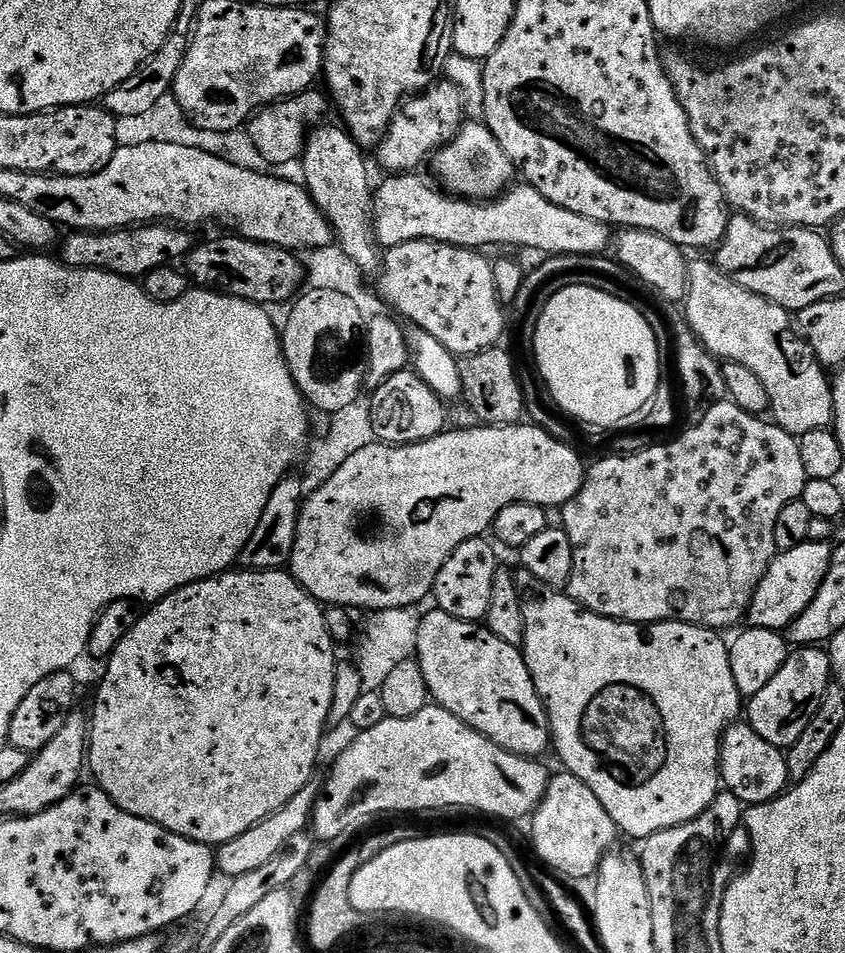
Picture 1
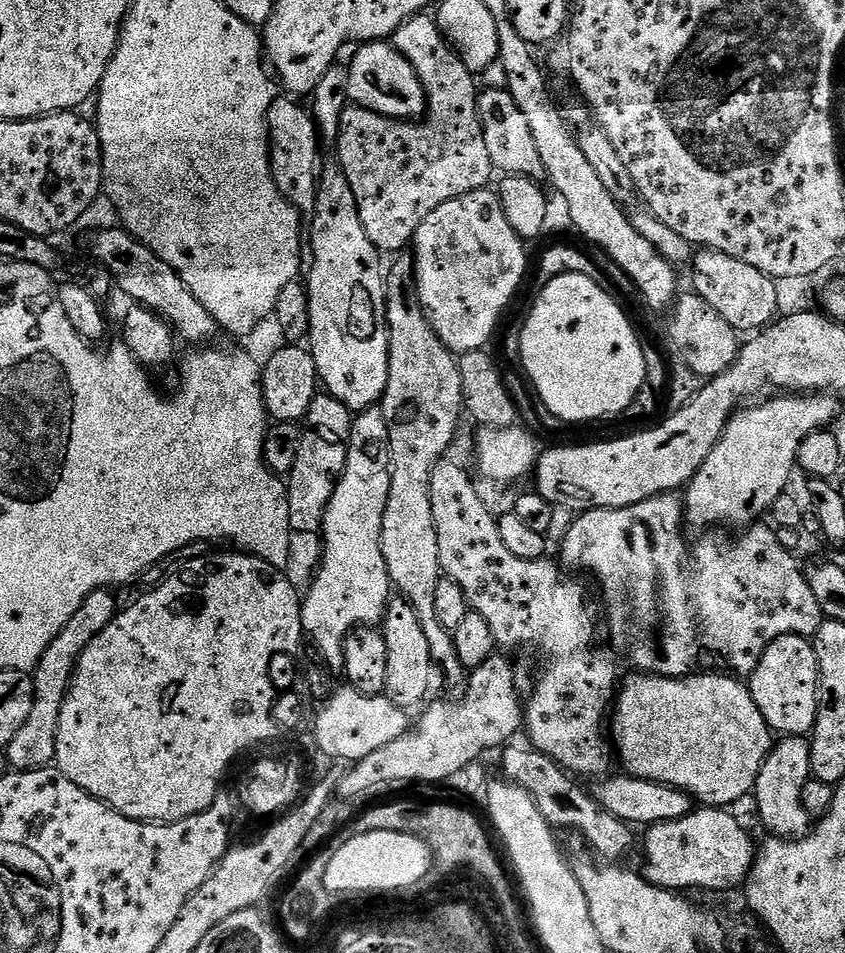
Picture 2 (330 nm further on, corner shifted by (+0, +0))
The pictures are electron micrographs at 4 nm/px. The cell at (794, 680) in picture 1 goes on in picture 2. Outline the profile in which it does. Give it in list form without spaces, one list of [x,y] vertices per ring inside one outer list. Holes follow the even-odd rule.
[[[785,736],[777,739],[768,752],[766,762],[762,770],[758,770],[758,778],[754,789],[756,796],[756,812],[760,815],[760,824],[768,831],[769,837],[778,840],[798,840],[802,836],[807,836],[810,831],[810,817],[802,806],[802,786],[812,779],[810,770],[810,746],[803,736]]]

